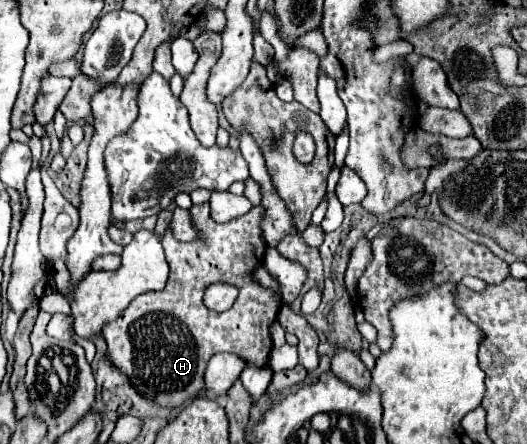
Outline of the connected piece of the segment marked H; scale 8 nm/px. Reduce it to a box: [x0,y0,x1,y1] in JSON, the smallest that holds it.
[104,204,280,408]

